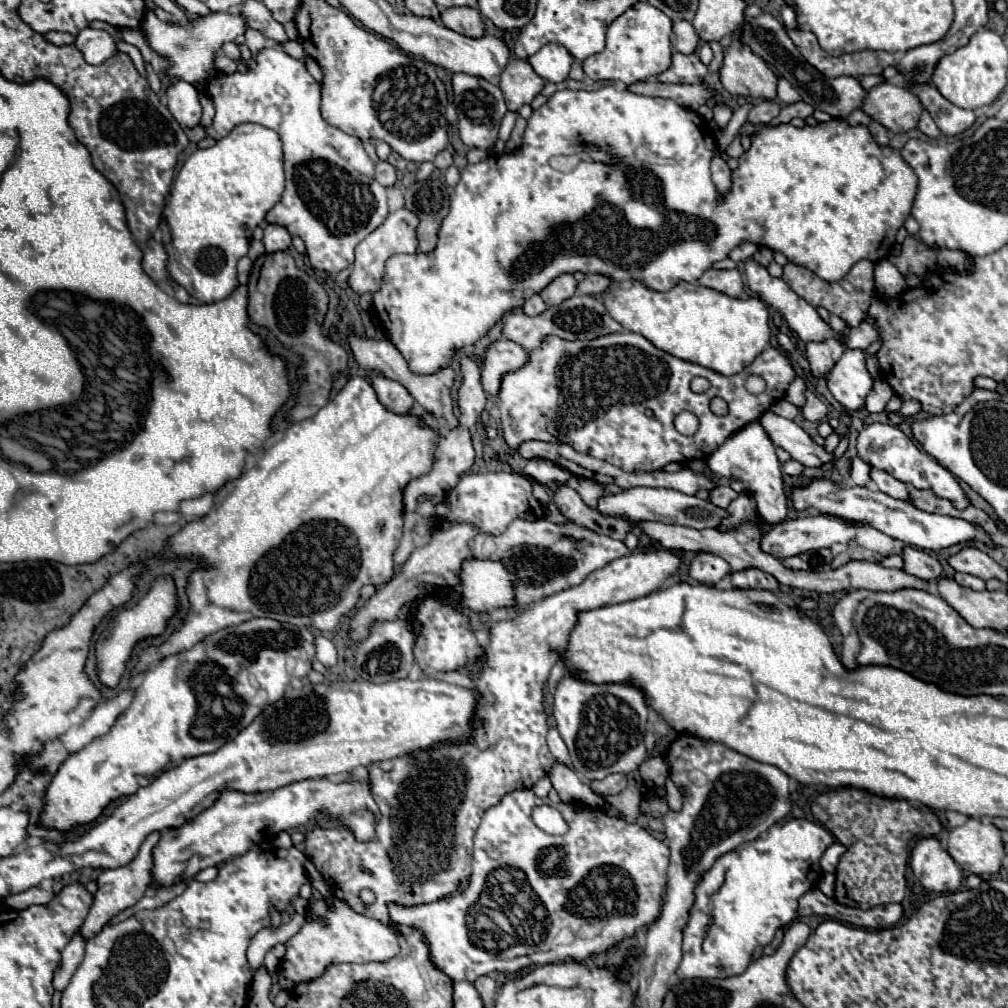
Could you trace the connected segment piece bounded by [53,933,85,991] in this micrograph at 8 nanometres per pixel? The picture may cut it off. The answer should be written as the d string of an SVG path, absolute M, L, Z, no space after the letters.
M77 933L71 943L63 949L63 957L61 957L61 963L55 971L55 977L53 977L53 987L55 991L63 991L67 985L69 985L69 979L73 977L73 971L77 971L81 959L83 959L83 953L85 953L85 941L83 937Z

